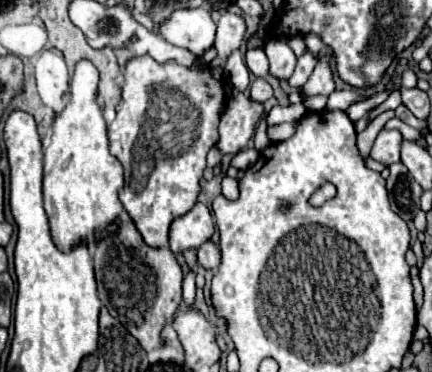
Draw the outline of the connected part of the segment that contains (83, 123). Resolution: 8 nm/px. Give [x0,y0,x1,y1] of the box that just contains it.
[44,60,124,250]

